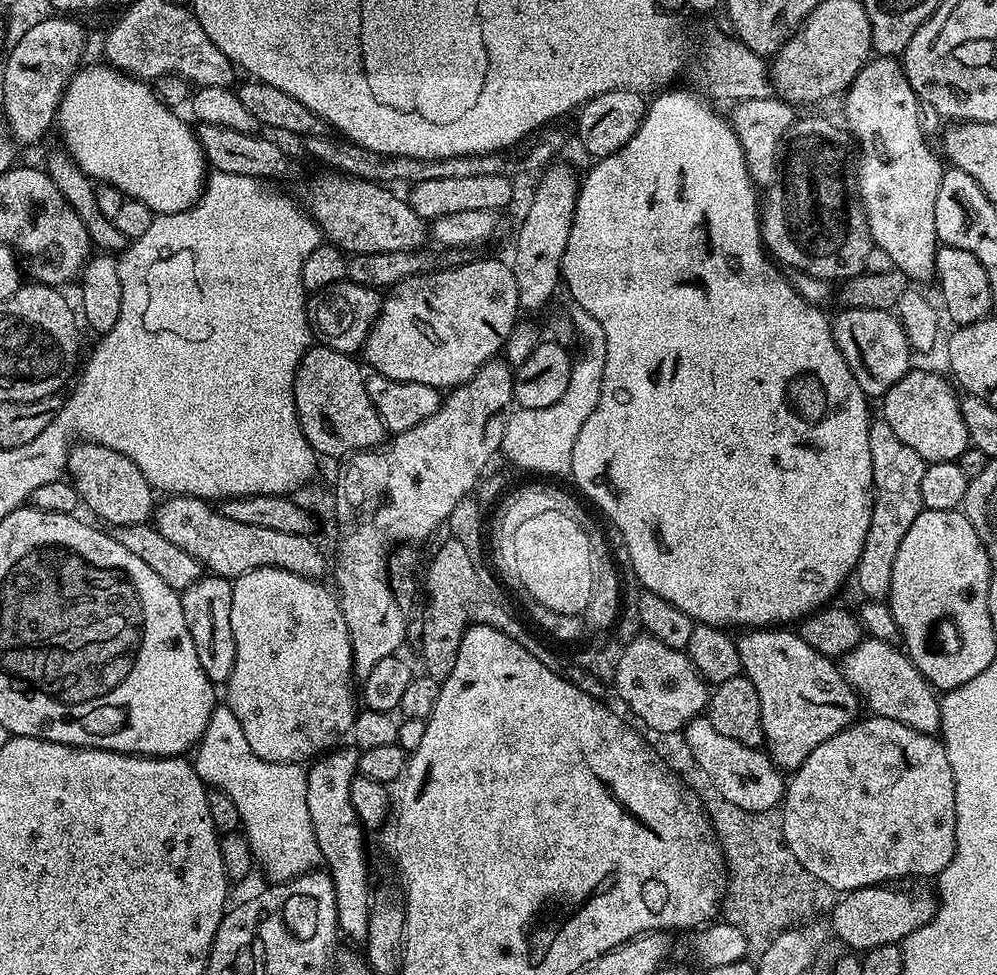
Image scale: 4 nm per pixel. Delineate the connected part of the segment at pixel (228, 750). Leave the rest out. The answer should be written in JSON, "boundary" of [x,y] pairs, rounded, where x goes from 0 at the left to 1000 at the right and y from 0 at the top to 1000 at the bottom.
{"boundary":[[[227,724],[214,726],[211,741],[203,753],[200,763],[195,768],[195,787],[197,793],[204,798],[206,805],[221,809],[231,816],[238,828],[241,846],[246,859],[251,864],[253,877],[265,889],[265,894],[273,905],[288,905],[305,894],[314,893],[322,885],[319,864],[316,863],[312,849],[311,833],[308,830],[308,791],[304,783],[280,784],[267,782],[259,777],[251,769],[251,761],[247,761],[247,753],[243,753],[243,745],[239,745],[239,736]]]}

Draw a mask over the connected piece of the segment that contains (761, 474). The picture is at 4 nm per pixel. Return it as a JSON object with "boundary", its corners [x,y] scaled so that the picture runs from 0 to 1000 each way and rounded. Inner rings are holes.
{"boundary":[[[666,92],[666,93],[663,93],[663,94],[662,94],[662,95],[661,95],[661,96],[658,96],[658,97],[655,97],[655,98],[654,98],[654,99],[653,99],[653,102],[654,102],[654,101],[655,101],[655,103],[652,103],[652,106],[651,106],[651,107],[650,107],[650,108],[649,108],[649,111],[648,111],[648,114],[647,114],[647,117],[646,117],[646,124],[645,124],[645,125],[644,125],[644,126],[643,126],[643,127],[642,127],[642,128],[641,128],[641,129],[640,129],[640,133],[639,133],[639,134],[638,134],[638,136],[637,136],[637,137],[636,137],[636,142],[632,142],[632,146],[628,146],[628,150],[624,150],[624,154],[620,154],[620,155],[619,155],[619,156],[617,156],[617,157],[616,157],[616,158],[612,158],[612,159],[611,159],[611,160],[603,160],[603,161],[601,161],[601,163],[599,163],[599,164],[598,164],[598,165],[597,165],[597,167],[595,167],[595,168],[598,168],[598,169],[596,169],[596,170],[595,170],[595,172],[594,172],[594,173],[592,173],[592,174],[591,174],[591,176],[590,176],[590,182],[588,182],[588,183],[587,183],[587,185],[586,185],[586,182],[585,182],[585,184],[583,184],[583,185],[582,185],[582,186],[581,186],[581,189],[580,189],[580,196],[579,196],[579,198],[578,198],[578,218],[577,218],[577,219],[576,219],[576,228],[575,228],[575,229],[574,229],[574,235],[573,235],[573,236],[572,236],[572,248],[568,248],[568,261],[564,261],[564,273],[563,273],[563,274],[562,274],[562,282],[563,282],[563,284],[564,284],[564,287],[565,287],[565,290],[566,290],[566,291],[567,291],[567,292],[568,292],[568,295],[569,295],[569,291],[570,291],[570,299],[571,299],[571,302],[572,302],[572,303],[574,303],[574,305],[573,305],[573,307],[574,307],[574,308],[575,308],[575,309],[576,309],[576,311],[577,311],[577,312],[579,312],[579,313],[580,313],[580,314],[584,314],[584,318],[588,318],[588,319],[589,319],[589,320],[591,320],[591,321],[592,321],[592,322],[596,322],[596,326],[600,326],[600,331],[602,331],[602,333],[603,333],[603,334],[604,334],[604,338],[605,338],[605,339],[606,339],[606,342],[607,342],[607,343],[608,343],[608,379],[607,379],[607,381],[606,381],[606,387],[605,387],[605,388],[604,388],[604,408],[603,408],[603,409],[602,409],[602,411],[601,411],[601,412],[600,412],[600,416],[596,416],[596,425],[592,425],[592,429],[588,429],[588,434],[587,434],[587,435],[585,435],[585,437],[584,437],[584,442],[583,442],[583,443],[581,443],[581,445],[580,445],[580,453],[576,453],[576,466],[575,466],[575,467],[574,467],[574,483],[573,483],[573,485],[572,485],[572,488],[573,488],[573,491],[574,491],[574,490],[576,490],[576,491],[578,491],[578,496],[579,496],[579,498],[580,498],[580,499],[582,499],[582,501],[583,501],[583,503],[584,503],[584,504],[586,504],[586,505],[587,505],[587,507],[588,507],[588,508],[590,508],[590,509],[591,509],[591,511],[592,511],[592,512],[594,512],[594,513],[595,513],[595,515],[596,515],[596,516],[598,516],[598,517],[599,517],[599,519],[600,519],[600,520],[602,520],[602,521],[603,521],[603,523],[604,523],[604,524],[606,524],[606,525],[607,525],[607,527],[608,527],[608,528],[610,528],[610,529],[611,529],[611,531],[612,531],[612,532],[614,532],[614,537],[615,537],[615,539],[616,539],[616,541],[618,541],[618,542],[619,542],[619,544],[620,544],[620,545],[622,545],[622,546],[623,546],[623,548],[624,548],[624,549],[626,549],[626,558],[627,558],[627,560],[628,560],[628,561],[630,561],[630,574],[631,574],[631,576],[632,576],[632,577],[634,577],[634,587],[635,587],[635,589],[636,589],[636,590],[638,590],[638,591],[639,591],[639,593],[640,593],[640,594],[642,594],[642,599],[643,599],[643,600],[642,600],[642,601],[641,601],[641,602],[642,602],[642,603],[643,603],[643,604],[645,604],[645,606],[647,606],[647,607],[655,607],[655,608],[656,608],[656,609],[660,609],[660,613],[668,613],[668,617],[672,617],[672,618],[673,618],[673,619],[675,619],[675,621],[676,621],[676,622],[680,622],[680,626],[684,626],[684,627],[685,627],[685,628],[687,628],[687,629],[688,629],[688,630],[692,630],[692,634],[693,634],[693,635],[694,635],[694,636],[696,636],[696,637],[698,637],[698,639],[699,639],[699,640],[711,640],[711,641],[712,641],[712,642],[716,642],[716,643],[717,643],[717,644],[725,644],[725,645],[727,645],[727,646],[730,646],[730,645],[734,645],[734,646],[757,646],[757,645],[760,645],[760,644],[772,644],[772,643],[775,643],[775,642],[790,642],[790,641],[793,641],[793,639],[792,639],[792,638],[793,638],[793,636],[795,636],[795,638],[801,638],[801,637],[803,637],[803,636],[805,636],[805,635],[807,635],[807,634],[809,634],[809,633],[811,633],[811,632],[813,632],[813,631],[815,631],[815,630],[817,630],[817,629],[819,629],[819,628],[821,628],[821,627],[822,627],[822,625],[823,625],[823,624],[825,624],[825,623],[827,623],[827,622],[830,622],[830,621],[834,621],[834,619],[835,619],[835,618],[836,618],[836,615],[835,615],[835,610],[837,610],[837,609],[838,609],[838,607],[839,607],[839,606],[841,606],[841,605],[842,605],[842,603],[843,603],[843,602],[845,602],[845,601],[846,601],[846,599],[847,599],[847,598],[849,598],[849,597],[850,597],[850,595],[851,595],[851,598],[852,598],[852,595],[853,595],[853,592],[854,592],[854,591],[855,591],[855,590],[856,590],[856,588],[858,588],[858,585],[859,585],[859,577],[860,577],[860,576],[861,576],[861,572],[862,572],[862,571],[863,571],[863,569],[864,569],[864,568],[865,568],[865,560],[866,560],[866,559],[867,559],[867,553],[868,553],[868,552],[869,552],[869,544],[870,544],[870,543],[871,543],[871,541],[872,541],[872,539],[873,539],[873,531],[874,531],[874,530],[875,530],[875,511],[876,511],[876,508],[877,508],[877,502],[876,502],[876,499],[875,499],[875,475],[874,475],[874,474],[873,474],[873,445],[872,445],[872,444],[871,444],[871,437],[872,437],[872,434],[873,434],[873,426],[872,426],[872,427],[871,427],[871,414],[873,414],[873,410],[872,410],[872,407],[870,407],[870,406],[868,406],[868,405],[867,405],[867,401],[866,401],[866,400],[865,400],[865,396],[861,396],[861,392],[857,392],[857,384],[853,384],[853,375],[849,375],[849,367],[845,367],[845,359],[841,359],[841,355],[840,355],[840,354],[839,354],[839,352],[838,352],[838,351],[837,351],[837,347],[836,347],[836,346],[835,346],[835,330],[834,330],[834,327],[831,327],[831,325],[830,325],[830,324],[829,324],[829,323],[828,323],[828,324],[827,324],[827,325],[826,325],[826,320],[825,320],[825,319],[827,319],[827,317],[826,317],[826,316],[825,316],[825,315],[822,315],[822,314],[819,314],[819,313],[816,313],[816,312],[814,312],[814,311],[813,311],[813,310],[811,310],[811,309],[809,309],[809,308],[808,308],[808,307],[807,307],[807,306],[804,306],[804,304],[803,304],[803,302],[800,302],[800,298],[799,298],[799,297],[796,297],[796,295],[795,295],[795,294],[794,294],[794,293],[793,293],[793,291],[792,291],[792,289],[791,289],[791,288],[790,288],[790,287],[789,287],[789,285],[788,285],[788,283],[787,283],[787,282],[786,282],[786,281],[784,281],[784,279],[783,279],[783,276],[782,276],[782,275],[781,275],[781,274],[779,274],[779,272],[778,272],[778,271],[777,271],[777,270],[776,270],[776,267],[775,267],[775,264],[774,264],[774,263],[773,263],[773,262],[771,262],[771,259],[770,259],[770,258],[769,258],[769,257],[768,257],[768,255],[767,255],[767,253],[766,253],[766,251],[765,251],[765,249],[764,249],[764,247],[763,247],[763,245],[762,245],[762,219],[763,219],[763,216],[764,216],[764,209],[763,209],[763,206],[762,206],[762,205],[761,205],[761,204],[760,204],[760,205],[759,205],[759,206],[758,206],[758,196],[760,196],[760,193],[759,193],[759,190],[758,190],[758,189],[757,189],[757,188],[756,188],[756,186],[755,186],[755,184],[754,184],[754,179],[752,179],[752,177],[750,177],[750,167],[749,167],[749,166],[748,166],[748,162],[747,162],[747,161],[746,161],[746,155],[745,155],[745,154],[744,154],[744,146],[740,146],[740,142],[739,142],[739,141],[738,141],[738,135],[737,135],[737,133],[736,133],[736,132],[735,132],[735,131],[734,131],[734,128],[733,128],[733,126],[731,126],[731,124],[730,124],[730,123],[729,123],[729,122],[727,122],[727,120],[726,120],[726,123],[725,123],[725,121],[724,121],[724,120],[722,120],[722,119],[721,119],[721,117],[720,117],[720,116],[718,116],[718,115],[717,115],[717,113],[716,113],[716,112],[714,112],[714,109],[716,109],[716,107],[715,107],[715,104],[714,104],[714,103],[713,103],[713,102],[710,102],[710,101],[707,101],[707,99],[706,99],[706,98],[705,98],[705,97],[702,97],[702,96],[699,96],[699,97],[700,97],[700,98],[697,98],[697,96],[696,96],[696,95],[694,95],[694,94],[670,94],[670,93],[674,93],[674,92]]]}

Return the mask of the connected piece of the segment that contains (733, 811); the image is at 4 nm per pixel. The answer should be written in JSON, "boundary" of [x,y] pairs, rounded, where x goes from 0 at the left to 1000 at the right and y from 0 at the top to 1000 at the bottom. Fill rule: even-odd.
{"boundary":[[[685,750],[663,751],[657,758],[656,766],[659,773],[686,801],[688,807],[697,812],[698,817],[706,826],[707,833],[710,834],[710,840],[714,842],[714,850],[718,852],[718,861],[722,863],[722,870],[726,874],[728,891],[728,914],[724,924],[724,939],[726,935],[725,943],[731,948],[740,950],[740,954],[744,954],[744,942],[752,942],[754,929],[758,929],[760,925],[768,925],[770,917],[774,917],[774,911],[778,907],[778,896],[782,898],[782,894],[778,894],[778,890],[786,892],[786,890],[790,890],[790,884],[796,881],[796,876],[786,863],[786,852],[781,840],[774,833],[753,833],[744,831],[744,827],[736,827],[736,823],[728,823],[728,818],[724,818],[724,814],[720,814],[720,810],[712,802],[712,794],[708,794],[708,790],[704,790],[704,786],[700,782],[696,782],[696,777],[692,773],[692,765],[688,765],[686,760]]]}

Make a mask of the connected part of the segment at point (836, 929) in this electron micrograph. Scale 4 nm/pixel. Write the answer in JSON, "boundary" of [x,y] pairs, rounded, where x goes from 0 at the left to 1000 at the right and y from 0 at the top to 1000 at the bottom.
{"boundary":[[[876,909],[846,916],[834,928],[836,958],[845,967],[852,968],[855,971],[852,973],[870,974],[903,968],[910,960],[917,958],[917,954],[932,948],[941,930],[940,920],[936,916],[934,919],[931,915],[898,915],[895,911],[898,910]]]}

